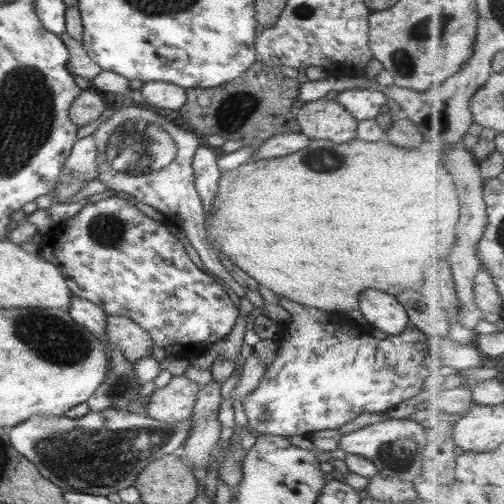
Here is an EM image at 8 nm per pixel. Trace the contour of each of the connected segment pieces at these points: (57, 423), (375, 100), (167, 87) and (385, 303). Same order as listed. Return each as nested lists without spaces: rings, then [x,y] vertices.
[[[106,409],[89,412],[85,417],[77,419],[34,415],[15,424],[13,428],[7,428],[7,432],[13,448],[21,456],[25,456],[43,478],[61,490],[105,497],[107,494],[116,493],[121,488],[133,485],[137,475],[153,459],[179,451],[189,435],[189,426],[189,418],[175,423],[163,423],[146,415]]]
[[[345,89],[335,96],[336,101],[356,120],[371,120],[387,97],[376,89]]]
[[[144,82],[138,91],[153,109],[179,110],[186,99],[184,89],[166,82]]]
[[[365,290],[359,294],[358,309],[371,327],[379,328],[387,335],[399,334],[410,324],[397,299],[377,290]]]

